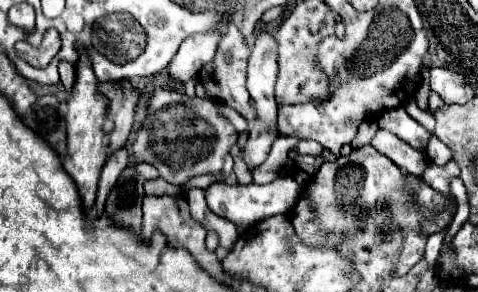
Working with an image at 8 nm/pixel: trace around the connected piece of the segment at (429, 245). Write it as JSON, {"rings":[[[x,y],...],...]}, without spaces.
{"rings":[[[447,226],[443,232],[439,232],[439,234],[435,232],[435,234],[430,235],[429,240],[427,240],[424,258],[431,267],[437,264],[439,248],[441,248],[441,242],[443,242],[443,238],[445,238],[447,230],[449,230],[449,226]]]}

